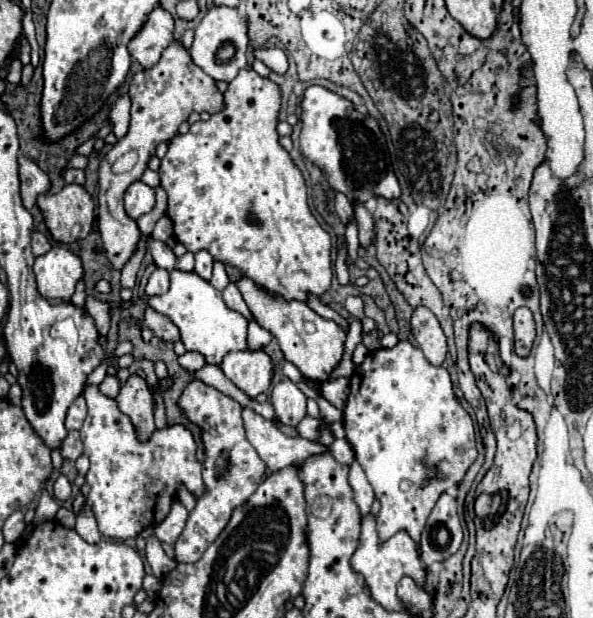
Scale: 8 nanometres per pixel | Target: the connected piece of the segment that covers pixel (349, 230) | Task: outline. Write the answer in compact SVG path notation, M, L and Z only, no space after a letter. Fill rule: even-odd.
M352 217L350 223L346 225L346 243L348 243L348 263L354 263L358 253L356 249L360 247L360 241L358 241L358 227L356 227L356 219Z

